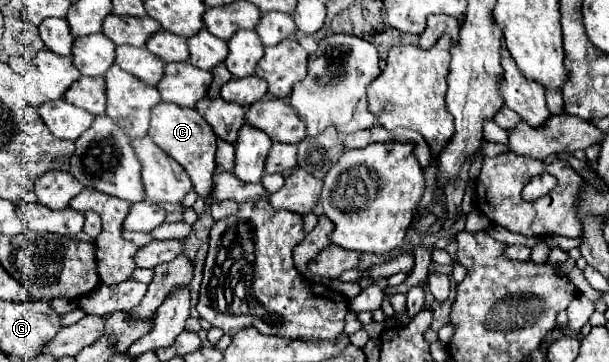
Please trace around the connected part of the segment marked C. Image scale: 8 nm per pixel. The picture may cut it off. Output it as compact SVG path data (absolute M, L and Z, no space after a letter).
M158 103L156 109L152 109L148 135L162 151L166 151L172 159L176 159L186 169L186 173L194 183L194 191L200 197L208 197L214 183L212 175L214 175L216 135L212 133L212 127L200 117L200 113L196 113L196 109L180 107L176 103Z

